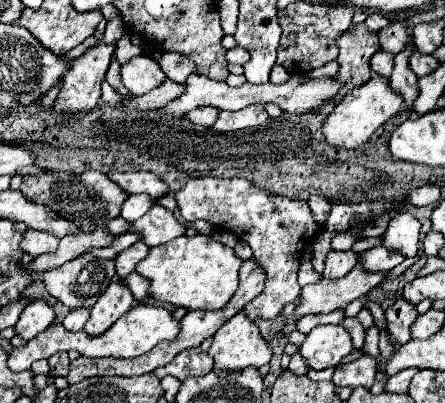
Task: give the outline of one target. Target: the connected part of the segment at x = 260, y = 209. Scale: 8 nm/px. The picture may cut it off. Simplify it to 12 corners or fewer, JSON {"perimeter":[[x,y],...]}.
{"perimeter":[[193,178],[187,222],[233,232],[265,270],[243,310],[271,320],[301,286],[317,224],[303,200],[243,178]]}

